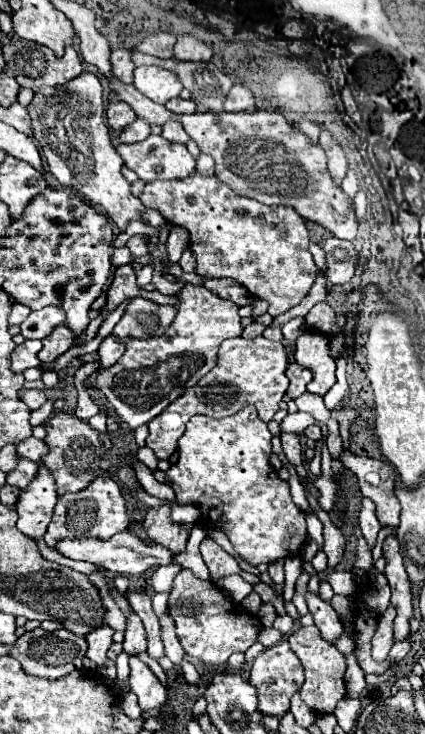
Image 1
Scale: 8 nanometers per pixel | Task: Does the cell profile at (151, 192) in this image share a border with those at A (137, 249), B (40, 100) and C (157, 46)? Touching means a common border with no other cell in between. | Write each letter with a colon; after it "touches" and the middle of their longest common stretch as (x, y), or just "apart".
A: apart
B: touches (141, 202)
C: apart

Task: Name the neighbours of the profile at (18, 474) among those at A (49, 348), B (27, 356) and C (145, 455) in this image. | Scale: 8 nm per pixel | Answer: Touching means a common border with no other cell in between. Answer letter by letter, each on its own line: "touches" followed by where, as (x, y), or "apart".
A: apart
B: apart
C: apart

